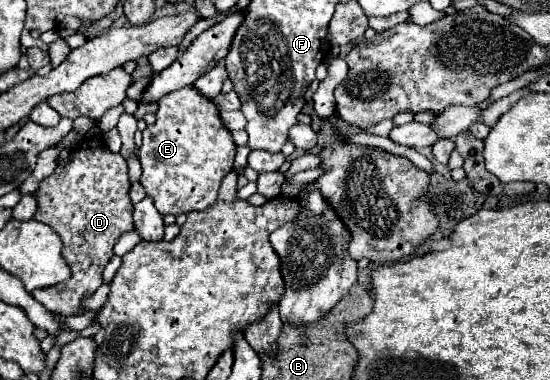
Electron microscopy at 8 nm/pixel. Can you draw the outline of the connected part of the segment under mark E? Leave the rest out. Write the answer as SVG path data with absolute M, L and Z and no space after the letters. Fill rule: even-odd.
M195 84L169 92L159 100L159 110L155 112L157 120L155 124L147 126L143 130L143 144L139 148L139 162L143 168L141 184L155 200L155 208L161 214L187 214L191 210L207 210L215 204L221 180L227 176L227 172L233 170L233 158L235 158L235 142L231 136L231 130L223 124L221 112L213 100L209 100L205 94L199 92Z

